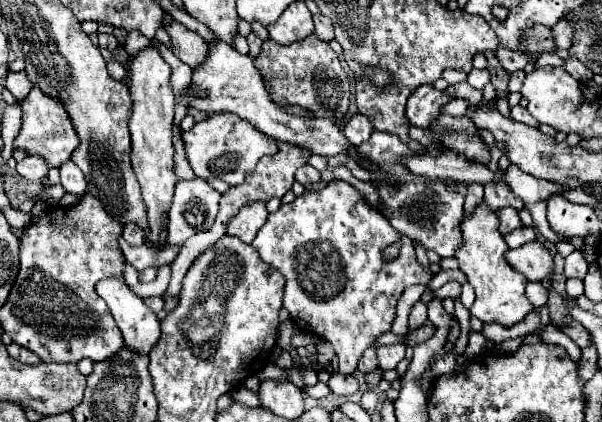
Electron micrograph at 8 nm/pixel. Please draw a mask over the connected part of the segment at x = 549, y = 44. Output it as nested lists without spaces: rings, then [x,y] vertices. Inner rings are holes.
[[[534,26],[534,28],[528,28],[524,34],[526,34],[526,36],[522,36],[524,46],[526,46],[532,54],[534,54],[534,52],[552,52],[552,50],[556,50],[550,28],[542,28],[542,26],[536,28],[536,26]]]

